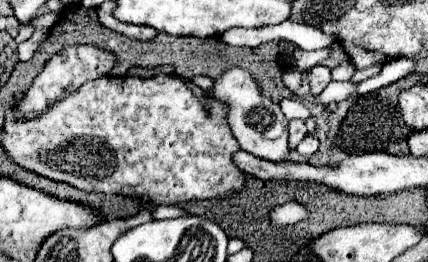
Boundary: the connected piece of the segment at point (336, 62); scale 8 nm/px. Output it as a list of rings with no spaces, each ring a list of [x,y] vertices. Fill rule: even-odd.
[[[336,42],[336,44],[332,44],[332,48],[330,48],[330,56],[328,56],[326,60],[322,60],[320,64],[322,64],[322,66],[328,66],[328,68],[332,70],[332,68],[340,66],[344,60],[348,60],[348,54],[346,54],[344,48]]]

